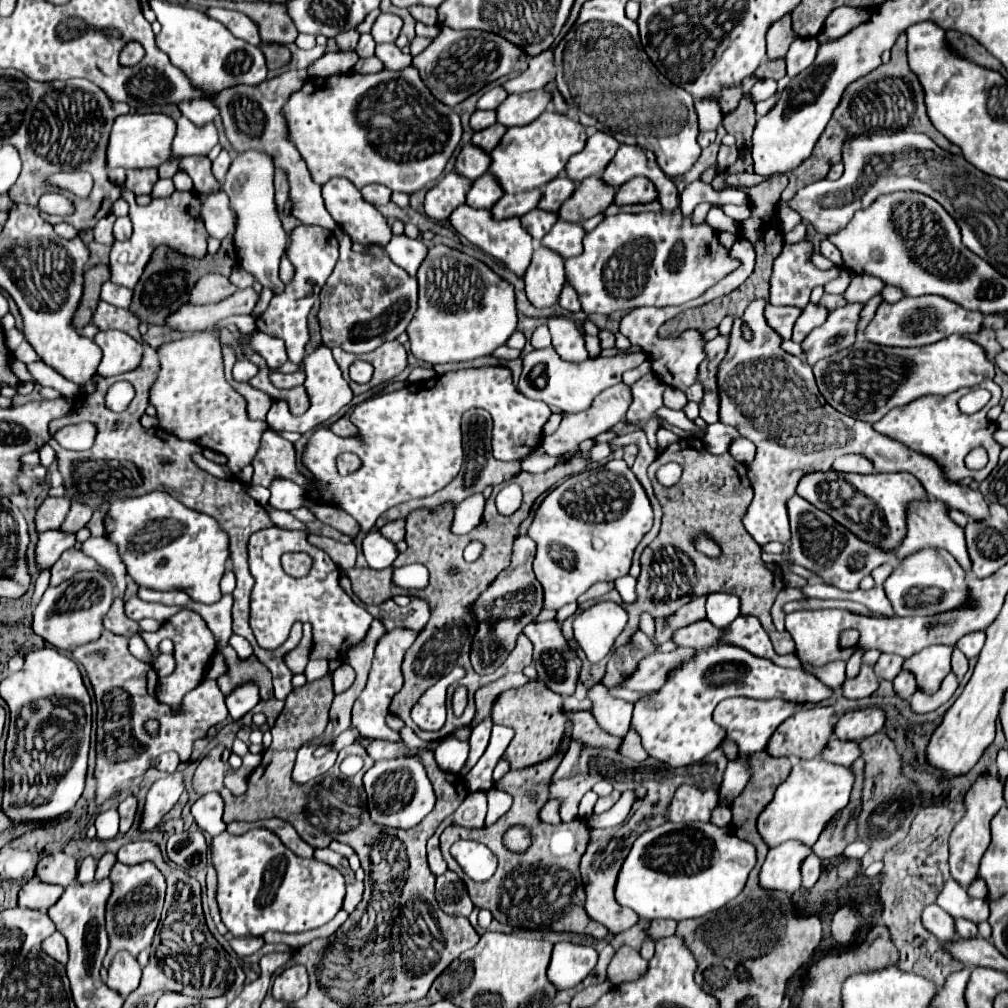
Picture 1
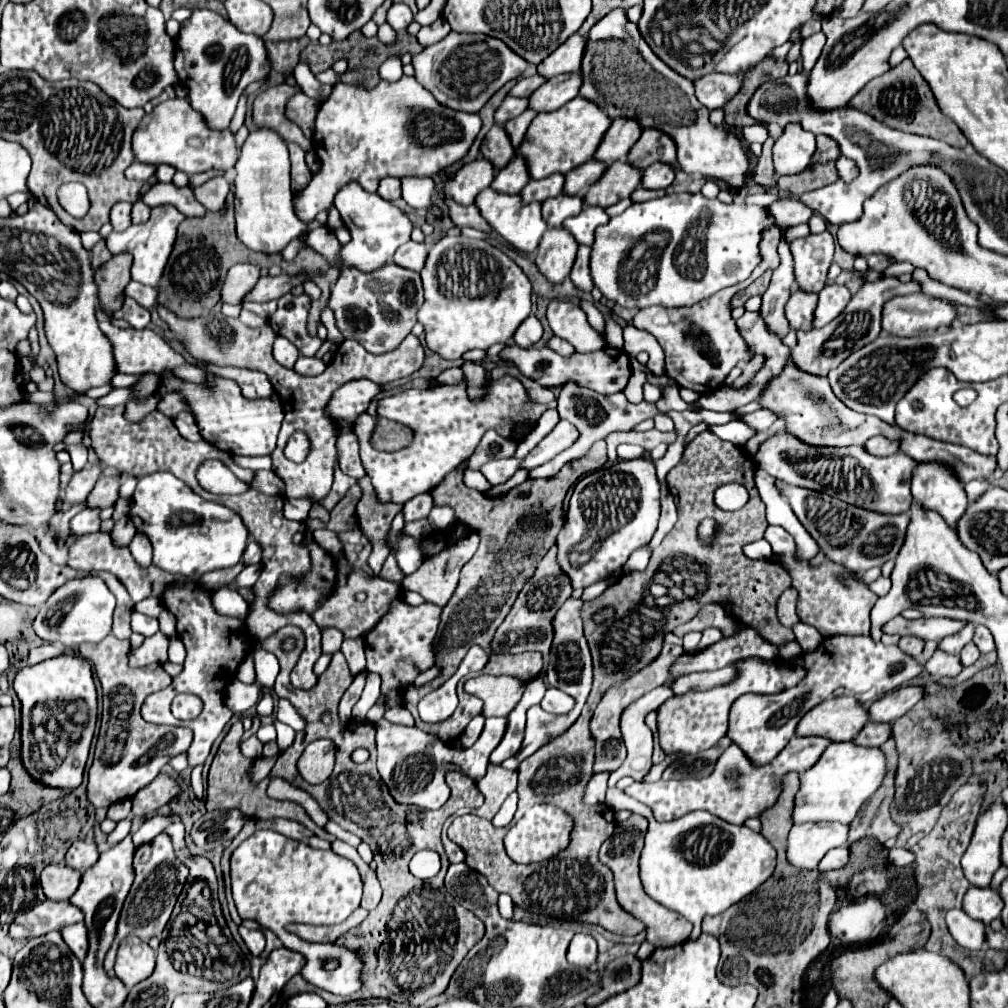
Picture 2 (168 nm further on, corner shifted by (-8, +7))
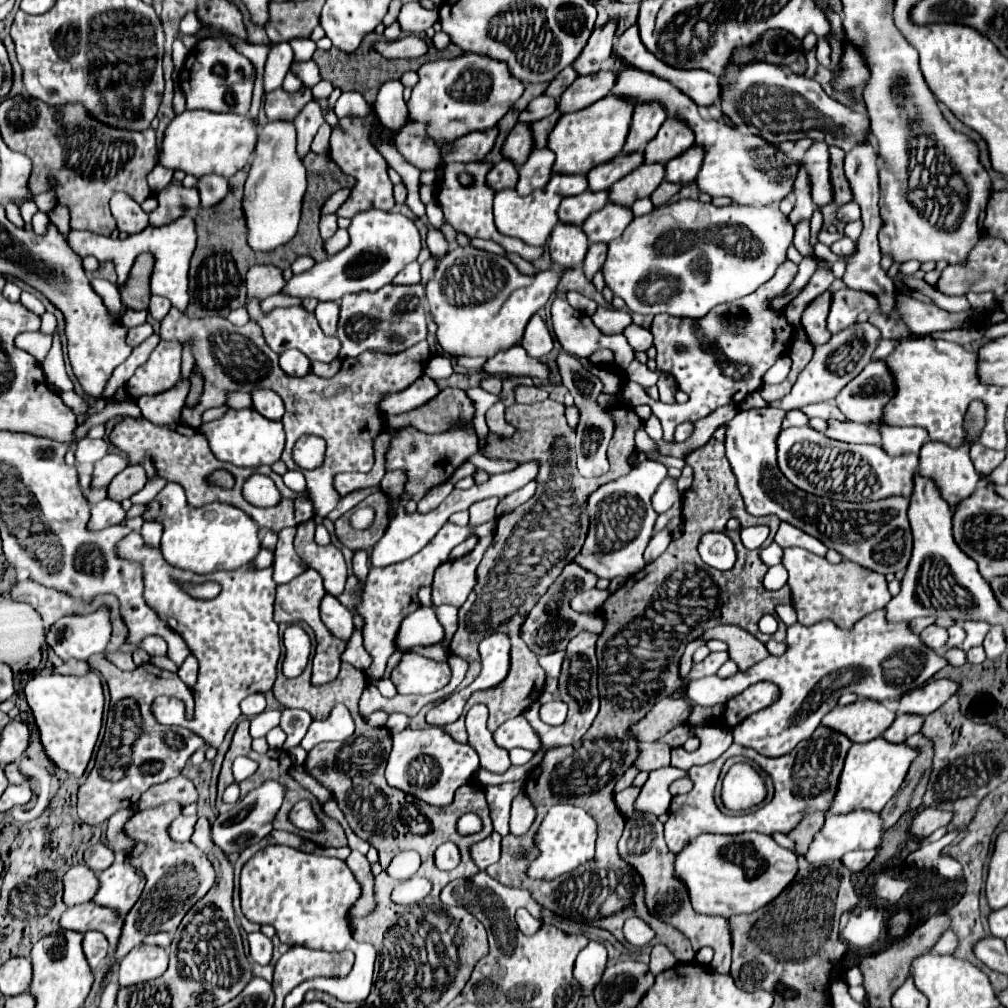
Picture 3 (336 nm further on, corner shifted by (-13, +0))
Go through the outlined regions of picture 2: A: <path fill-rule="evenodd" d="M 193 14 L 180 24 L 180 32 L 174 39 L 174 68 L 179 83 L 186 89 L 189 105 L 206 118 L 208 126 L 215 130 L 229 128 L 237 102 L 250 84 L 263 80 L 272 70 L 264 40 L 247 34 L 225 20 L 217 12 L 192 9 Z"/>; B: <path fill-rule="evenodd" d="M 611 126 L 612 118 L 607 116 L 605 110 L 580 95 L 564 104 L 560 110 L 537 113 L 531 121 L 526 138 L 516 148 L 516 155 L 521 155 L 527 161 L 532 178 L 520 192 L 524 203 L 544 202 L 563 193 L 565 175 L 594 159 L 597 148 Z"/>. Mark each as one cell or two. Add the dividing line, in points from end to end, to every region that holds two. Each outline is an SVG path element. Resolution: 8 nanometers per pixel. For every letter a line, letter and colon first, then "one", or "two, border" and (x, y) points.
A: one
B: two, border (564, 175), (556, 172), (550, 173), (546, 177), (532, 179)

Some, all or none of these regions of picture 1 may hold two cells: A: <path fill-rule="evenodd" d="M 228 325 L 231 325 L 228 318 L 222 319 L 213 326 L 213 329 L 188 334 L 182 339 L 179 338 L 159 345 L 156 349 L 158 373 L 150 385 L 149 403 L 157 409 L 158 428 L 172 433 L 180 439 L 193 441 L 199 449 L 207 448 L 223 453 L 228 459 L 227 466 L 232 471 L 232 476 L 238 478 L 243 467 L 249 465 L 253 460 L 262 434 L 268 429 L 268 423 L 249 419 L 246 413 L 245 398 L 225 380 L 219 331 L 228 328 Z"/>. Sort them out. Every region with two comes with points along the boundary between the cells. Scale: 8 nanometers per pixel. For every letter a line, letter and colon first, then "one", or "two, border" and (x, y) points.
A: one

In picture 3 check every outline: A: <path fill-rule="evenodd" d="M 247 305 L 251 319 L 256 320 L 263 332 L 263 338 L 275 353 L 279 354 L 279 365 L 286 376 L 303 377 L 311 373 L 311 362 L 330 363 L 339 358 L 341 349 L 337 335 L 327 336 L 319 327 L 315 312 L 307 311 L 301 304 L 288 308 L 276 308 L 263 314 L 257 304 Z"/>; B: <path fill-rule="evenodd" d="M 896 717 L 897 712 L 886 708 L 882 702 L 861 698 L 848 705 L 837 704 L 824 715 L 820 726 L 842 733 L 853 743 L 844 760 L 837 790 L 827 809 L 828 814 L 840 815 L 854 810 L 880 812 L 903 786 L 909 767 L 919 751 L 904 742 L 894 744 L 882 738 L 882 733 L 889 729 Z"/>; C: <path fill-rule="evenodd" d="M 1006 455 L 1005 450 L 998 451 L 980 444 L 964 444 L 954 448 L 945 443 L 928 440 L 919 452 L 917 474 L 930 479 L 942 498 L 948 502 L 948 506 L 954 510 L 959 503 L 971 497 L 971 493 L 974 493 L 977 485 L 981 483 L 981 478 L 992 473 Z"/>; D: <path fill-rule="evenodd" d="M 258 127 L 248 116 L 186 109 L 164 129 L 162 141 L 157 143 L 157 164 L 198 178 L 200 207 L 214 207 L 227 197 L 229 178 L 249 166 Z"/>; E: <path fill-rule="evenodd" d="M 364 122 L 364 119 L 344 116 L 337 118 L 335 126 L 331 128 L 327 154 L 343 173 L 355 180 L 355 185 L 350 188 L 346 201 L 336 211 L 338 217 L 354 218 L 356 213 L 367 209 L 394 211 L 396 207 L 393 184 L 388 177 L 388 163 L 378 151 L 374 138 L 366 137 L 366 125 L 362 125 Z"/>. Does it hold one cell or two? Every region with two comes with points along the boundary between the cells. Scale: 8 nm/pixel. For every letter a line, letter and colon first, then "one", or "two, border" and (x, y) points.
A: two, border (279, 354), (288, 348), (295, 348), (310, 362)
B: two, border (881, 736), (866, 742), (855, 742), (853, 744)
C: two, border (972, 445), (968, 449), (968, 455), (975, 470), (982, 476)
D: two, border (228, 179), (218, 174), (206, 174), (199, 180)
E: one

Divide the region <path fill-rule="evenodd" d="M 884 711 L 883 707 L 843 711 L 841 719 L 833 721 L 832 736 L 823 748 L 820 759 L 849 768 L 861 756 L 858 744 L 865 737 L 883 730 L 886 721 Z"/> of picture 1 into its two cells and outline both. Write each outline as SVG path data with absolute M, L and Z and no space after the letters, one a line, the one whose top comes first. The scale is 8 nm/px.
M867 707L867 709L853 709L843 711L841 719L833 721L832 736L841 741L854 741L860 743L865 737L880 732L886 721L885 709Z
M830 736L826 747L823 748L820 759L827 763L834 763L849 768L861 756L858 743L854 741L841 741Z

